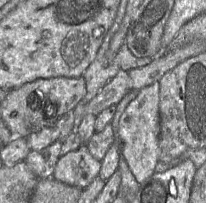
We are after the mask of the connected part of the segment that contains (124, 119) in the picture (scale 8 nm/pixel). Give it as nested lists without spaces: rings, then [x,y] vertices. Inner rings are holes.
[[[158,81],[140,88],[119,120],[120,156],[124,157],[138,182],[144,182],[157,171],[160,138],[159,91]]]

